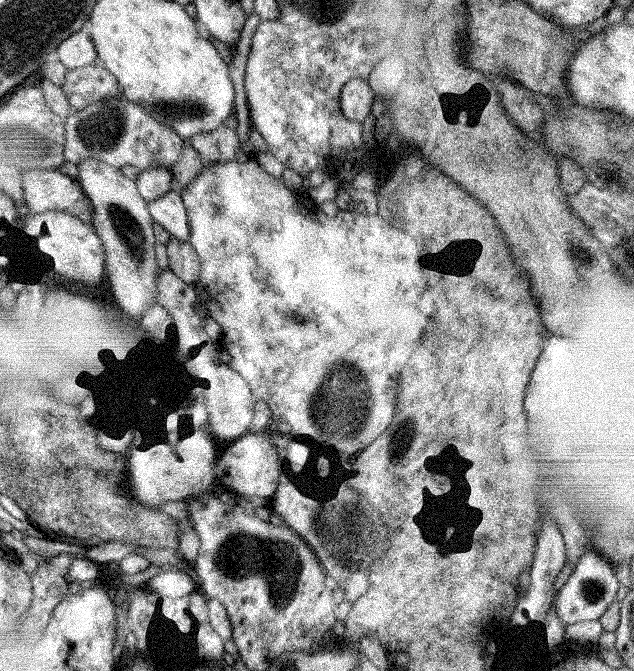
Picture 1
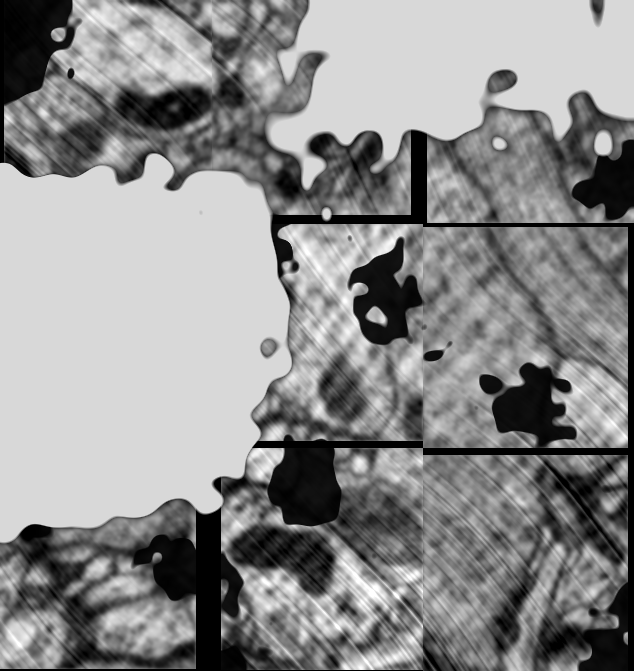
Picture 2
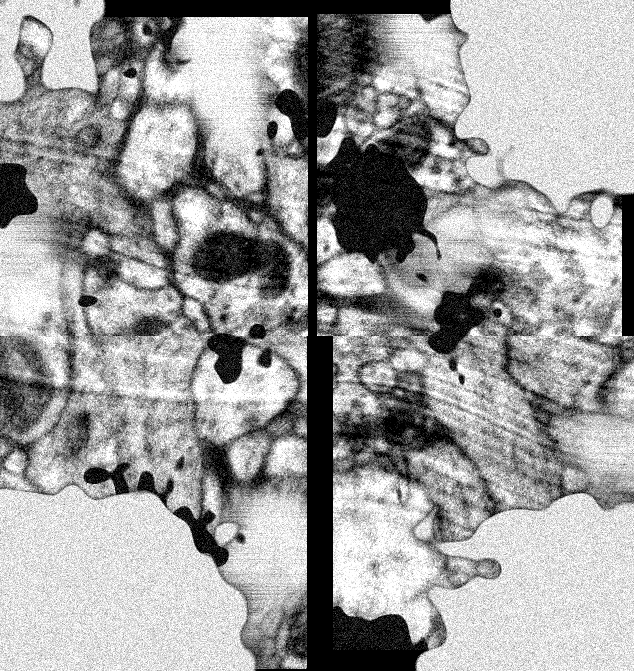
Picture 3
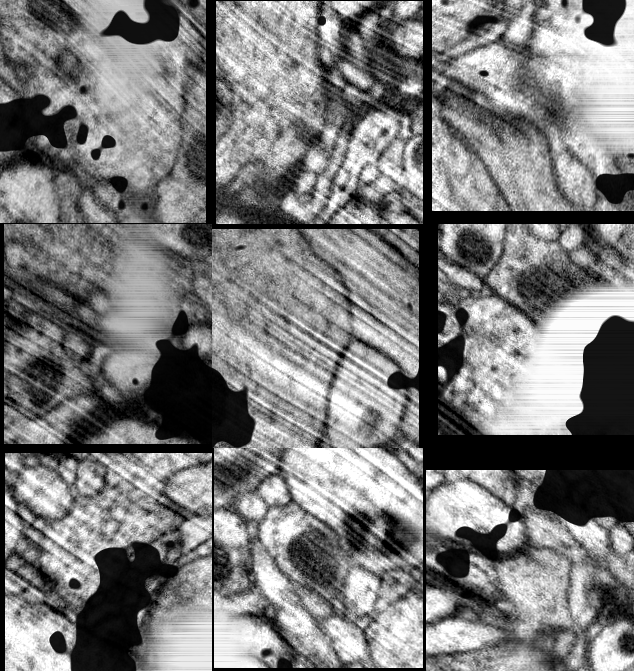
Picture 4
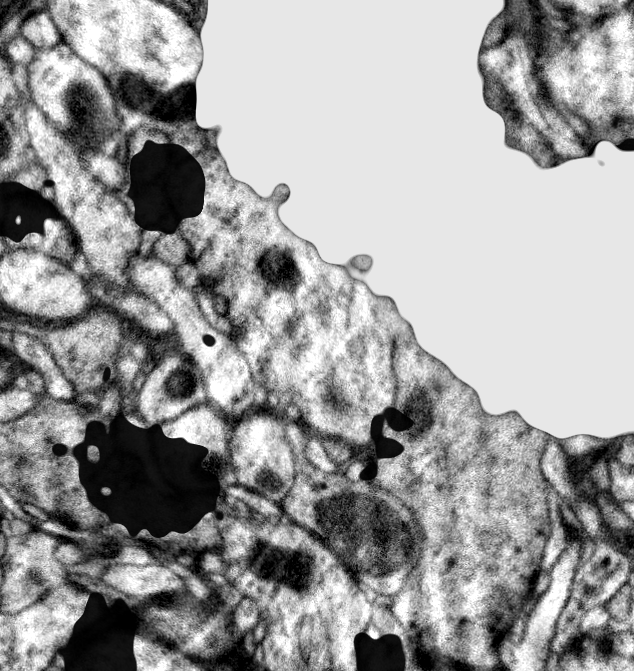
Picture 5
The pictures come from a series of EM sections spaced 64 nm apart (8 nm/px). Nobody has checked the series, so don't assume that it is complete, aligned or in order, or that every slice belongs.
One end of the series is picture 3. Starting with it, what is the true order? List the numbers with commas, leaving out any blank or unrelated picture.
3, 1, 2, 5, 4

